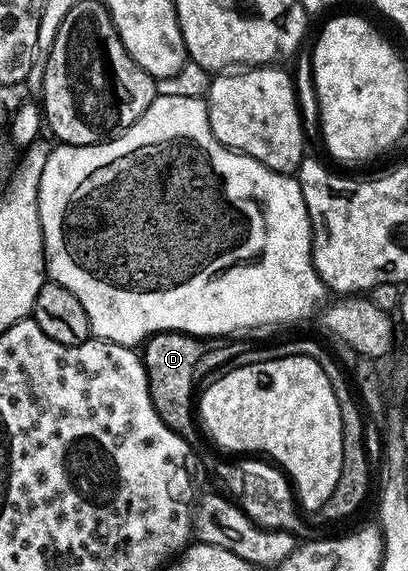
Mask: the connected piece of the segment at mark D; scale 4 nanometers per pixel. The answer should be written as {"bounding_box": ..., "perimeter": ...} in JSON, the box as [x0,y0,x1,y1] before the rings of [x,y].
{"bounding_box":[142,331,212,440],"perimeter":[[[161,331],[143,344],[142,358],[148,374],[148,388],[154,409],[158,417],[171,431],[184,439],[195,440],[198,431],[198,415],[194,410],[194,400],[198,395],[196,374],[204,363],[204,358],[211,353],[212,347],[207,338],[186,335],[179,331]]]}

